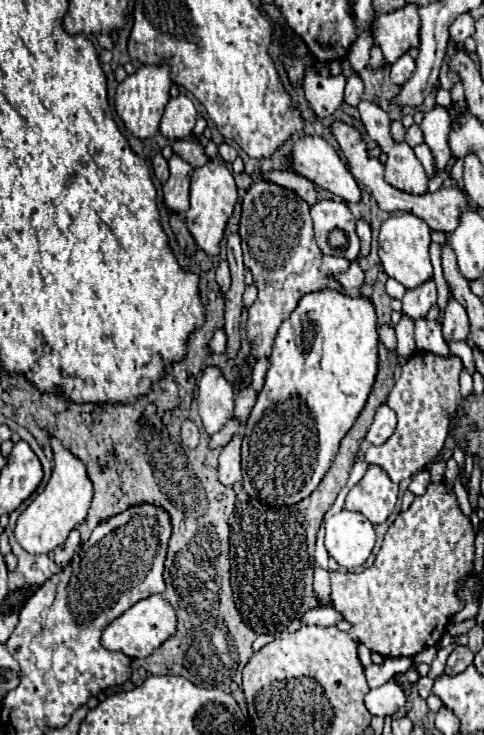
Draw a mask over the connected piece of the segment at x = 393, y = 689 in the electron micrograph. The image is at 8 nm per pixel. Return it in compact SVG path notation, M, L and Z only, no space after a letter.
M387 682L379 688L369 690L369 694L365 696L365 706L373 716L393 716L397 710L401 710L405 706L405 692L401 690L401 686Z

